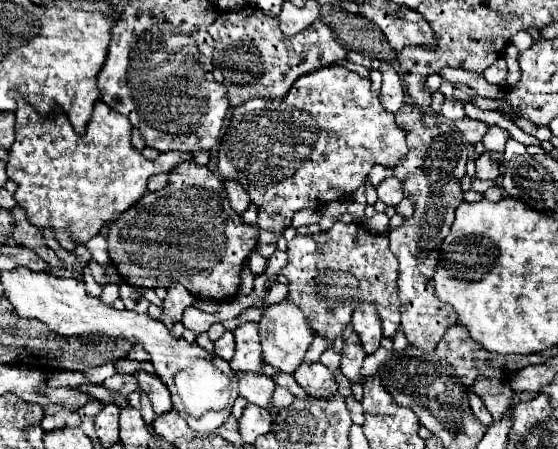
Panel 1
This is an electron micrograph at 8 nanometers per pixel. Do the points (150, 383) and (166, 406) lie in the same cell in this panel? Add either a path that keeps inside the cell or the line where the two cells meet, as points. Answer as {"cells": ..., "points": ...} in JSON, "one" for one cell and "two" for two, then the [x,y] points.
{"cells":"one","points":[[162,393]]}

